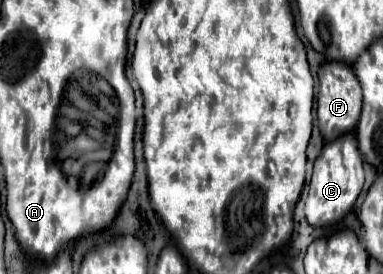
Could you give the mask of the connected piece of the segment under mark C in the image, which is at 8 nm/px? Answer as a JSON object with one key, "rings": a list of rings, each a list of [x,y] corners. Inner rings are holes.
{"rings":[[[347,133],[331,143],[327,143],[315,161],[311,185],[309,185],[309,197],[305,201],[305,217],[307,217],[309,225],[329,227],[329,225],[339,223],[353,209],[353,205],[363,189],[363,183],[365,183],[363,159],[359,155],[355,137],[351,133]]]}

